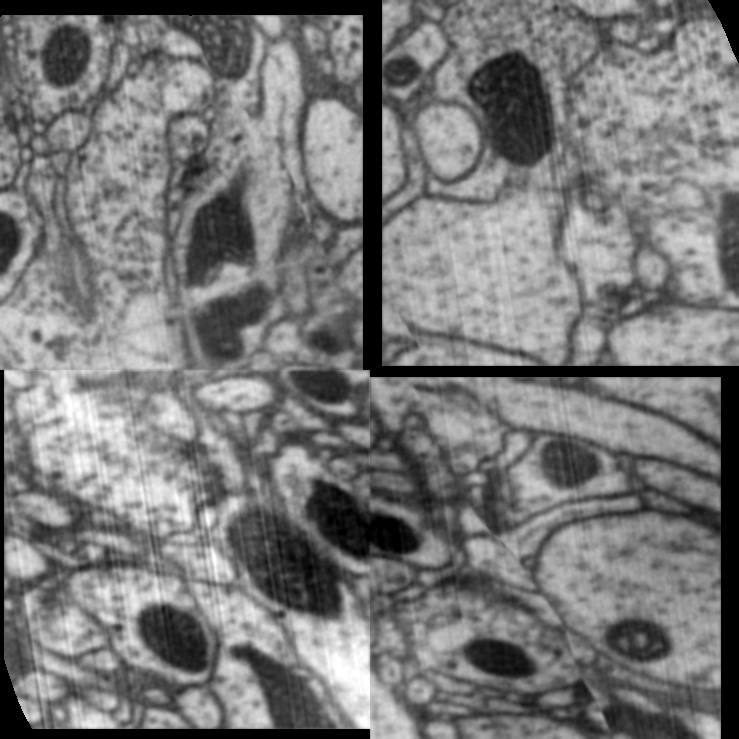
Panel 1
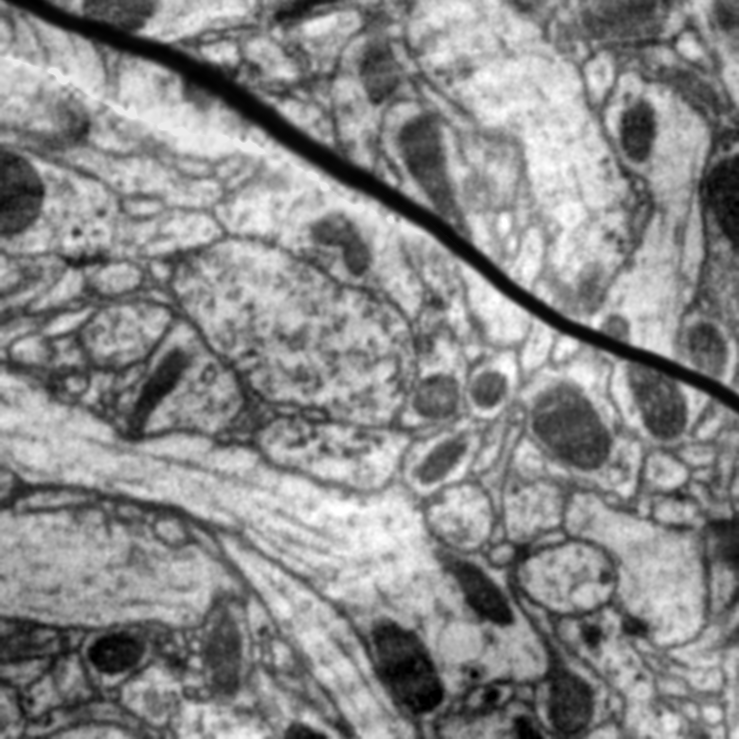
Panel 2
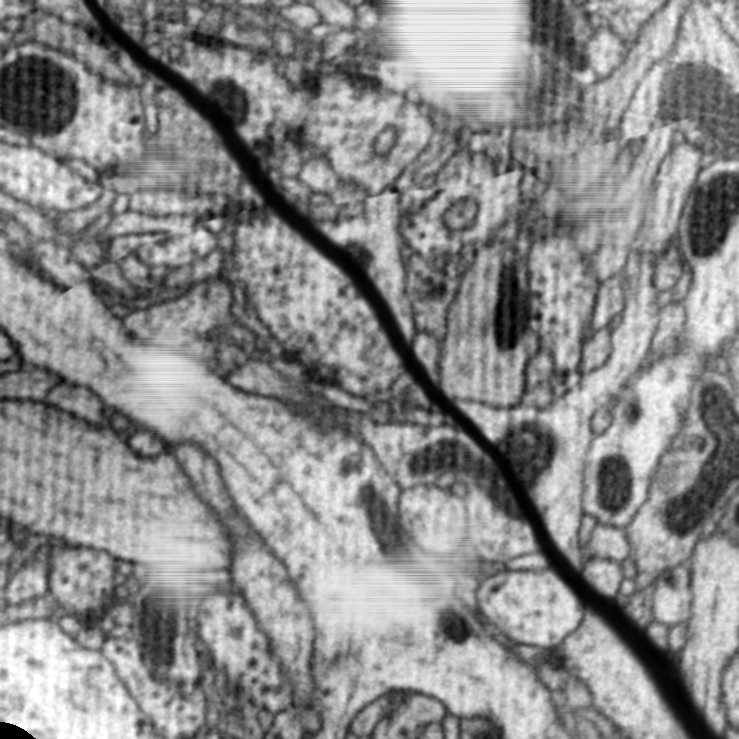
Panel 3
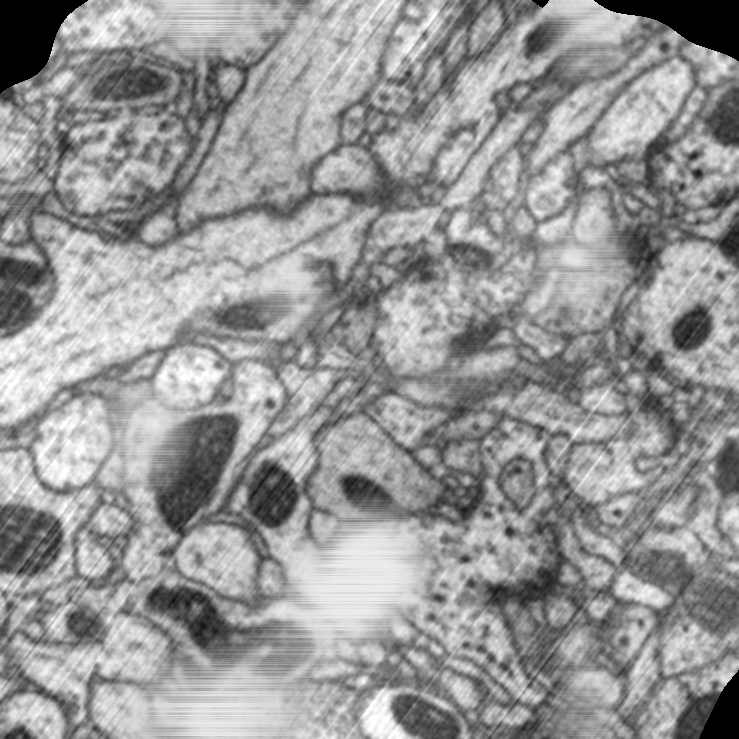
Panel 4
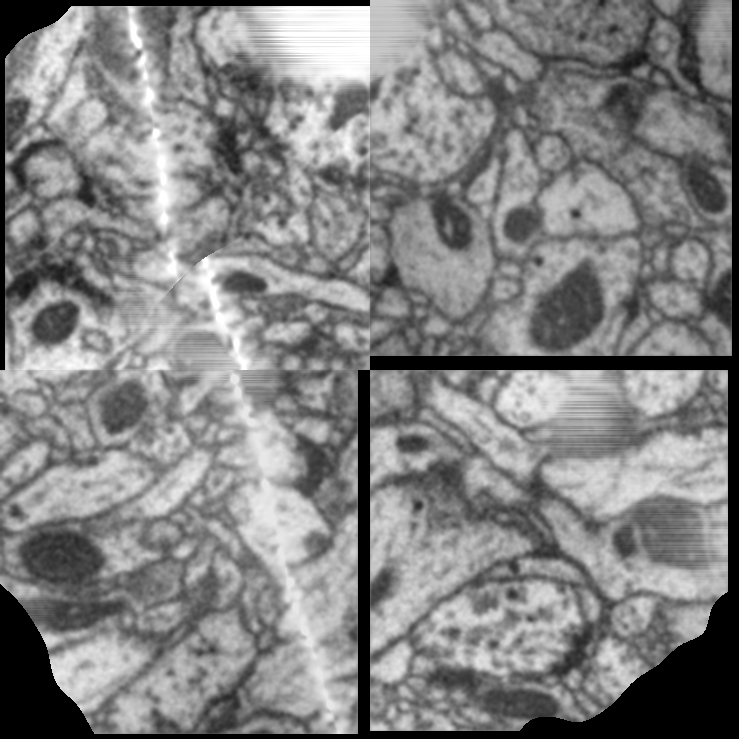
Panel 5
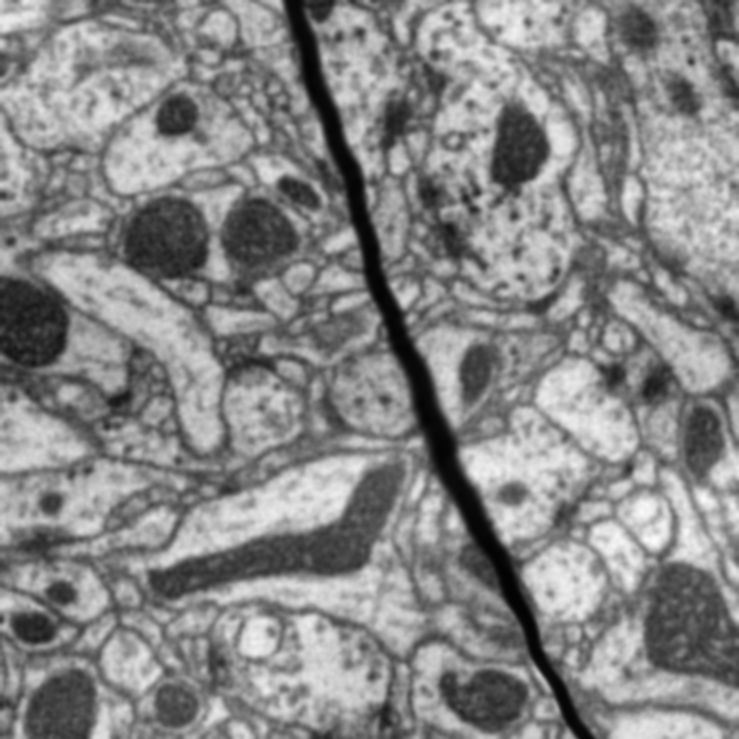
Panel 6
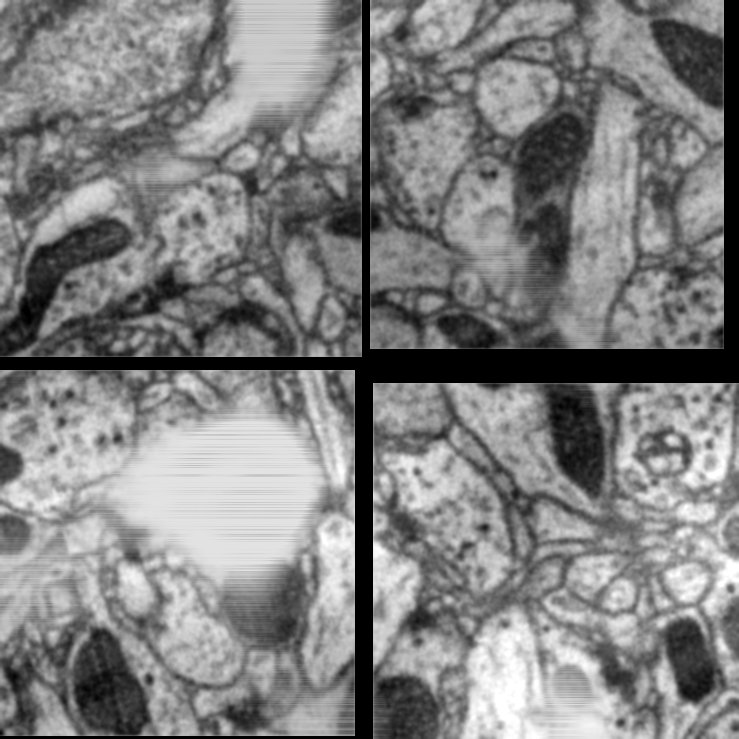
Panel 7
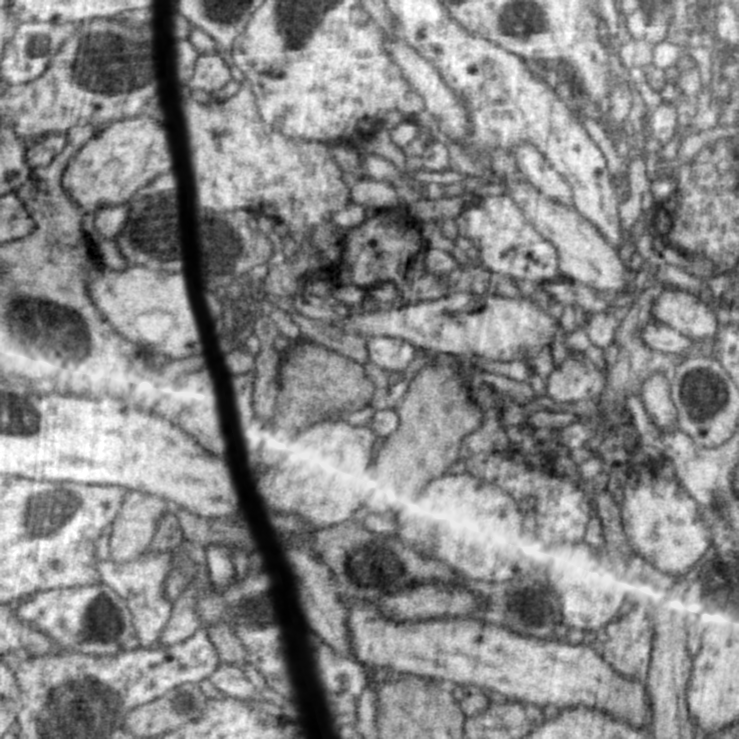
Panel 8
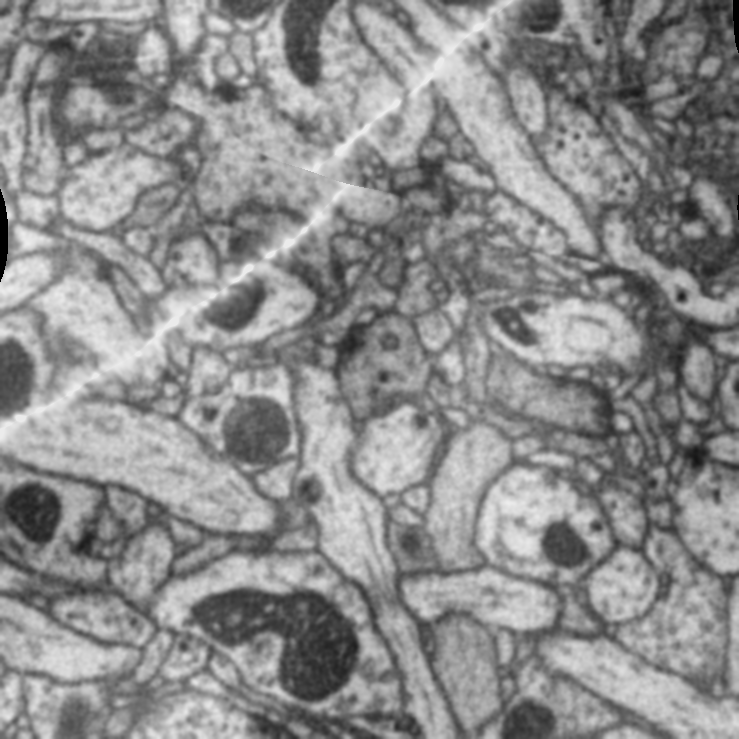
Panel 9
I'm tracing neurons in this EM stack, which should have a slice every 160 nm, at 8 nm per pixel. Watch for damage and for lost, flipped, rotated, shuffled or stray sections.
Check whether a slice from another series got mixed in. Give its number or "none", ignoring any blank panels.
1

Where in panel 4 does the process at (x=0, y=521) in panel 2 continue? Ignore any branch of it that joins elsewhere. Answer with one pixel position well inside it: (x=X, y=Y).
(x=286, y=118)

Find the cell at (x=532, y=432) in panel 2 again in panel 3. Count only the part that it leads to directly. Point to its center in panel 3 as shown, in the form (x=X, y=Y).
(x=536, y=454)

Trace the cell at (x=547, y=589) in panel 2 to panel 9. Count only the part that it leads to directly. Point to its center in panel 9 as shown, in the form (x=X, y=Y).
(x=623, y=590)

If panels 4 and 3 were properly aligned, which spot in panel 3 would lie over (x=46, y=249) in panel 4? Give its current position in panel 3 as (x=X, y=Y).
(x=356, y=693)

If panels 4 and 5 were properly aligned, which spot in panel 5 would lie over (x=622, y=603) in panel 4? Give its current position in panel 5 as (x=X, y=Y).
(x=215, y=58)

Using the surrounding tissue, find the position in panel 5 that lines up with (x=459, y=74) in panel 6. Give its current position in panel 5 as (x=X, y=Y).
(x=255, y=72)

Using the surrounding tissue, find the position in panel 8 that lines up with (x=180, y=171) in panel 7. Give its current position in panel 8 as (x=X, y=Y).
(x=568, y=223)

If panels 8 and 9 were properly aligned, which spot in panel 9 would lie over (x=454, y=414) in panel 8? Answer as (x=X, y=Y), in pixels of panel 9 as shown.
(x=507, y=414)

